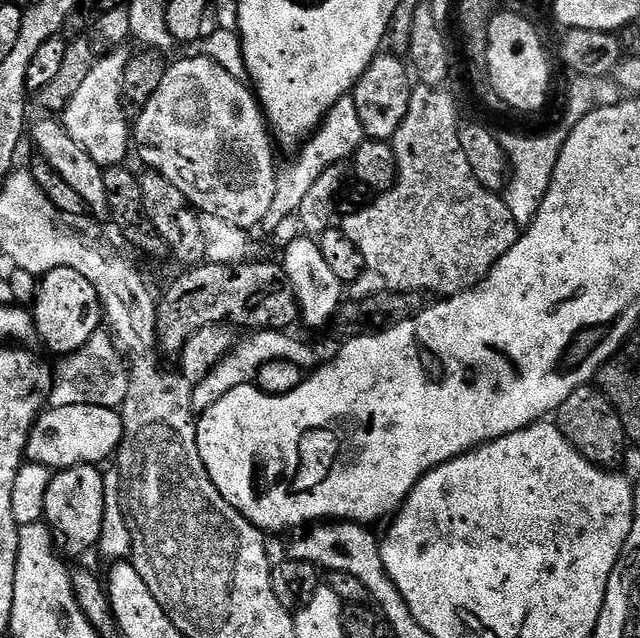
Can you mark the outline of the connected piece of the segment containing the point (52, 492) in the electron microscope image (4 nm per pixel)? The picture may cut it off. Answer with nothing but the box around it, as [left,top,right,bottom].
[43,466,107,554]

